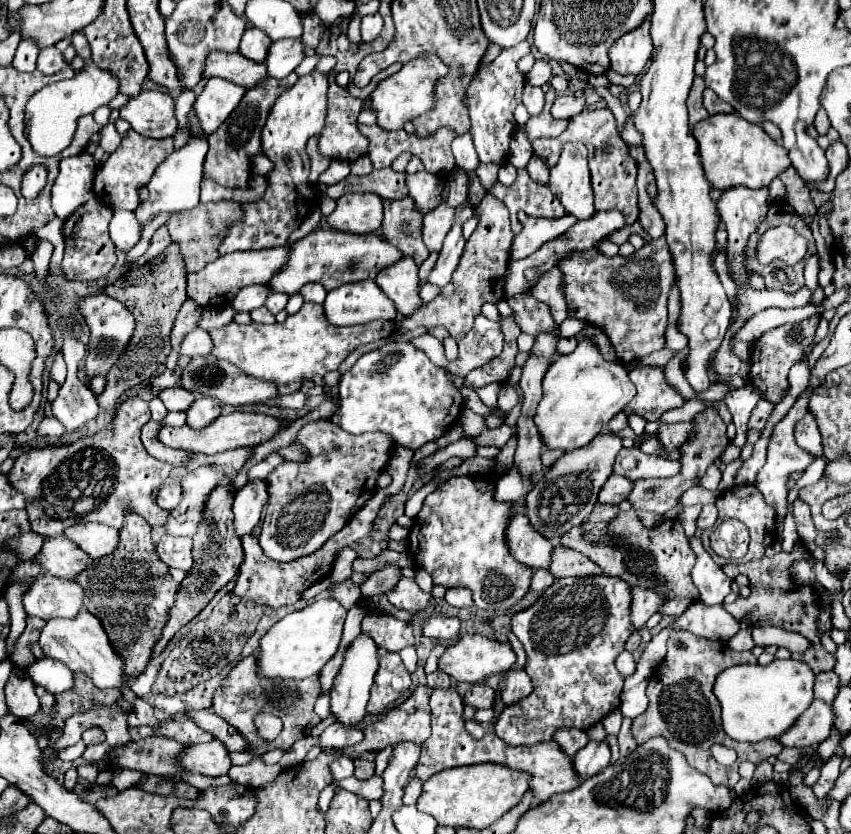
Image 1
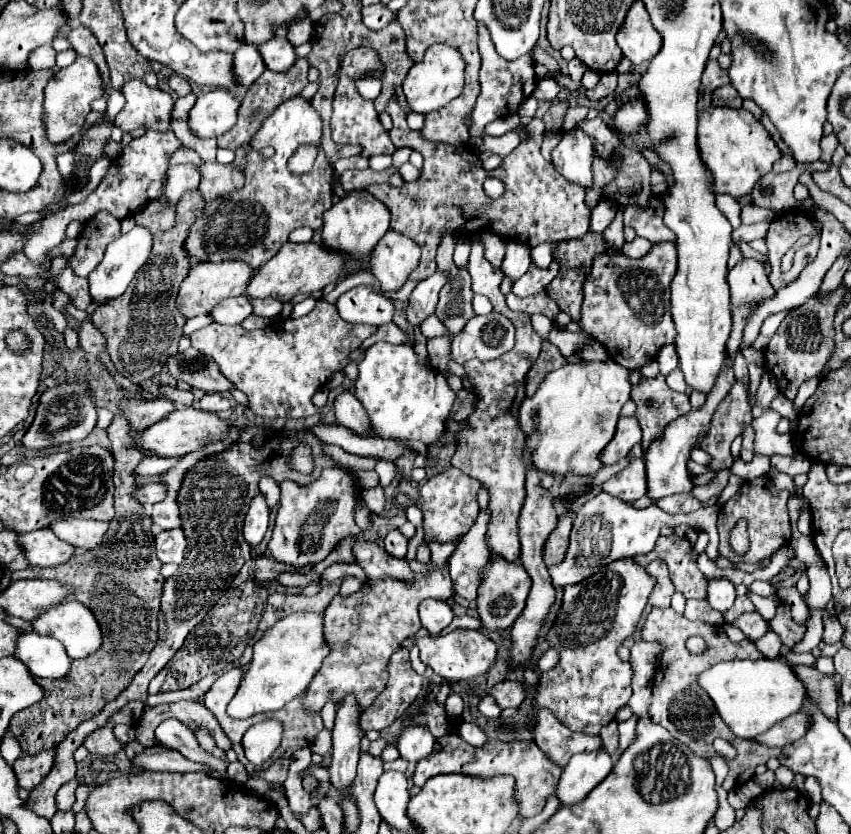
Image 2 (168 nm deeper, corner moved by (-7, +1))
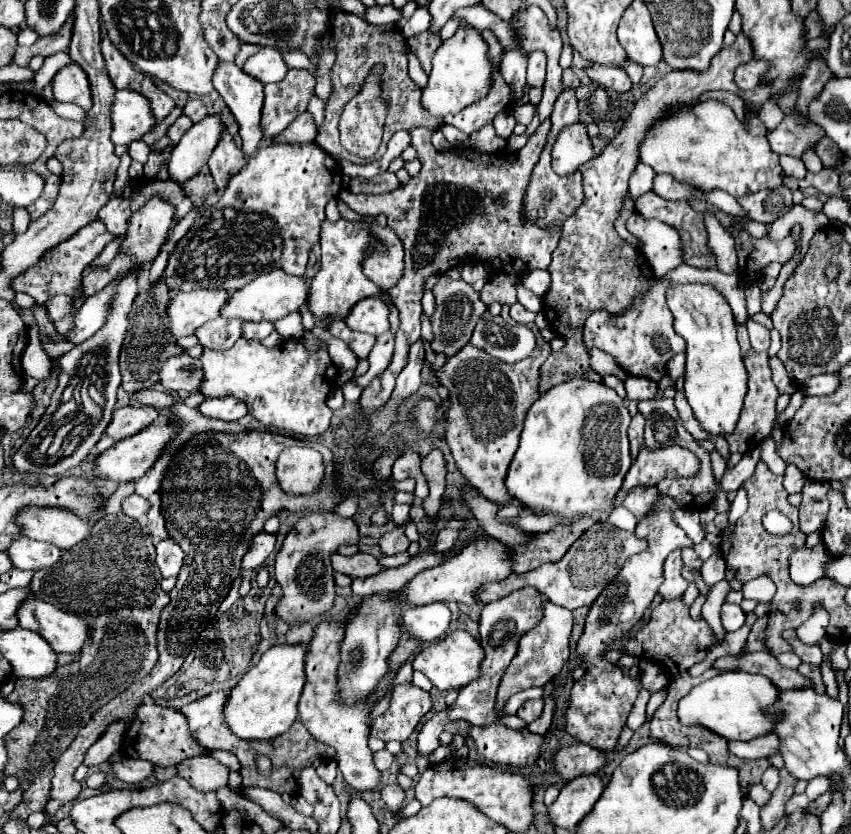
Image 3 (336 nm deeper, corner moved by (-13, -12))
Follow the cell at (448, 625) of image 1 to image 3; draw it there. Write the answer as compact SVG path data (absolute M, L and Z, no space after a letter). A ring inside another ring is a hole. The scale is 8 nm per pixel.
M427 604L419 608L407 608L403 612L403 626L409 634L423 642L435 642L449 632L451 610L447 604Z

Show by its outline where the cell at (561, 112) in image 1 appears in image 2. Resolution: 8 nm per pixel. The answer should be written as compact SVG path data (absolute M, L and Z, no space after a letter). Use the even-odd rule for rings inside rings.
M609 71L609 73L603 73L599 83L587 91L589 99L603 99L607 95L611 95L617 87L617 71Z

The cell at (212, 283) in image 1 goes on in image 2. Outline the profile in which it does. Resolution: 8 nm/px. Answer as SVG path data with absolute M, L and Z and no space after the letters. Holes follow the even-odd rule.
M225 261L225 263L197 263L191 267L189 275L183 279L179 293L177 293L177 309L185 319L191 319L195 315L207 315L221 299L237 297L245 293L245 283L249 283L249 275L255 269L249 269L245 263Z

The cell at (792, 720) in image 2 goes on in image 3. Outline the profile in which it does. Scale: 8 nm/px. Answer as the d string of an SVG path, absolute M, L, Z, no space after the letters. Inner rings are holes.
M759 736L749 742L729 742L729 752L733 752L739 758L755 760L755 758L769 758L779 752L779 736Z

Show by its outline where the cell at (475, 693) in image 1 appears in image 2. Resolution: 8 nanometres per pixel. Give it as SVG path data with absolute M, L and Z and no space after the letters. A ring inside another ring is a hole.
M501 681L489 693L497 699L499 707L503 709L519 707L525 701L525 685L519 681Z

